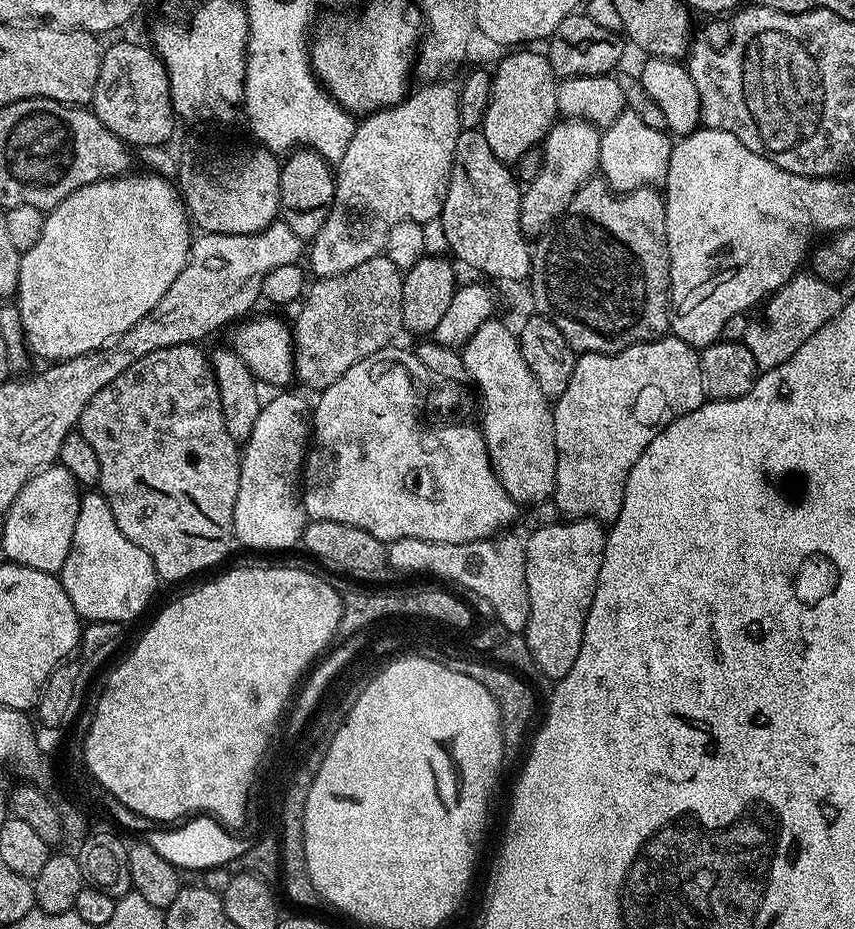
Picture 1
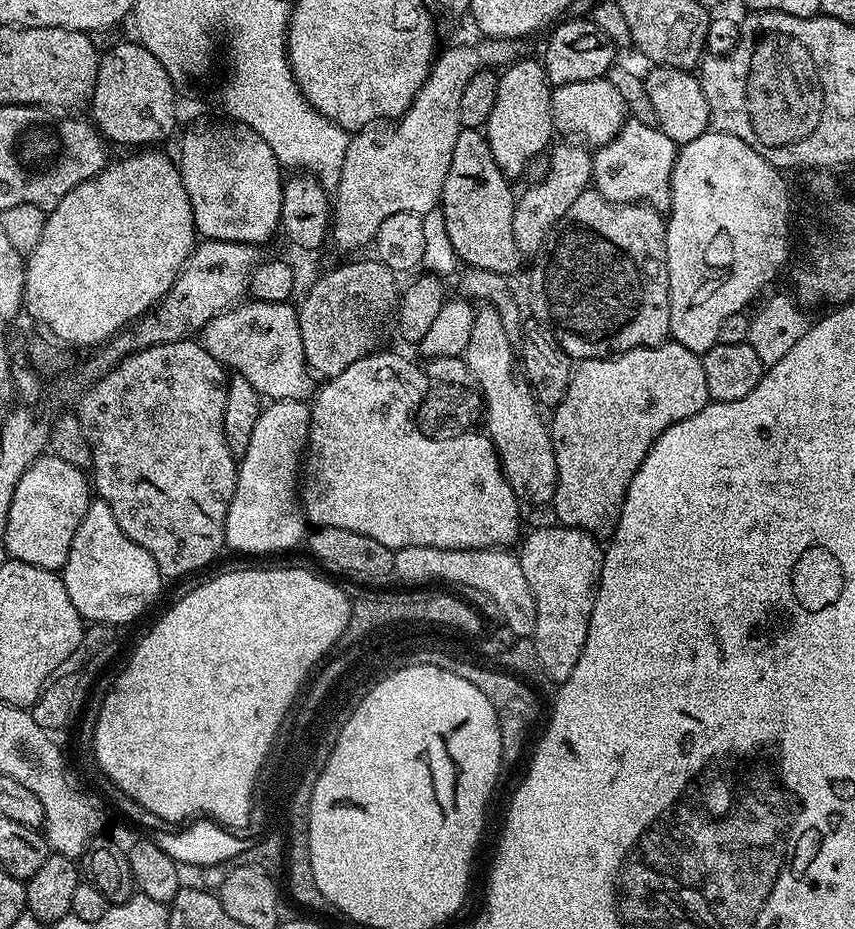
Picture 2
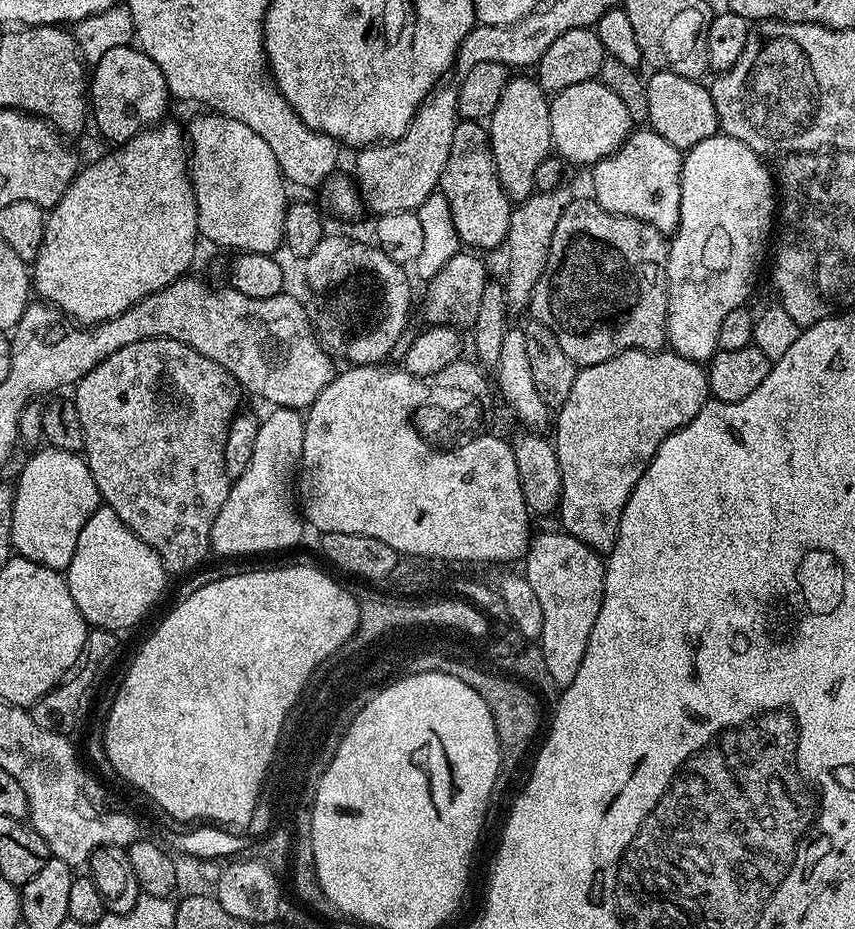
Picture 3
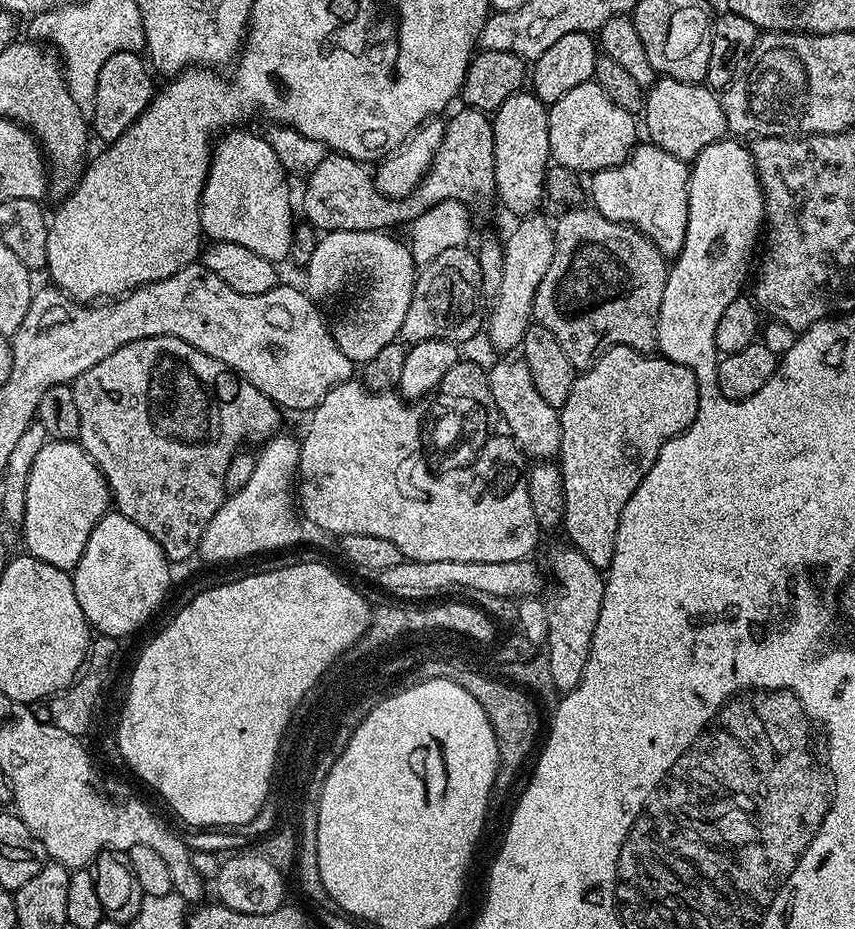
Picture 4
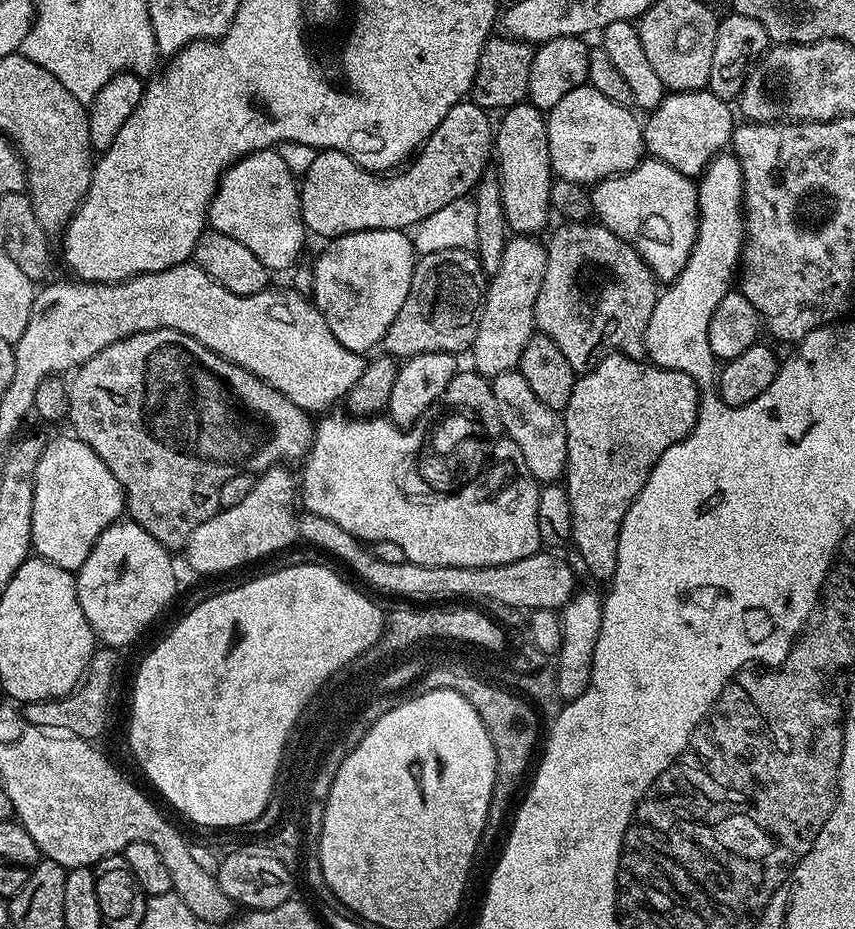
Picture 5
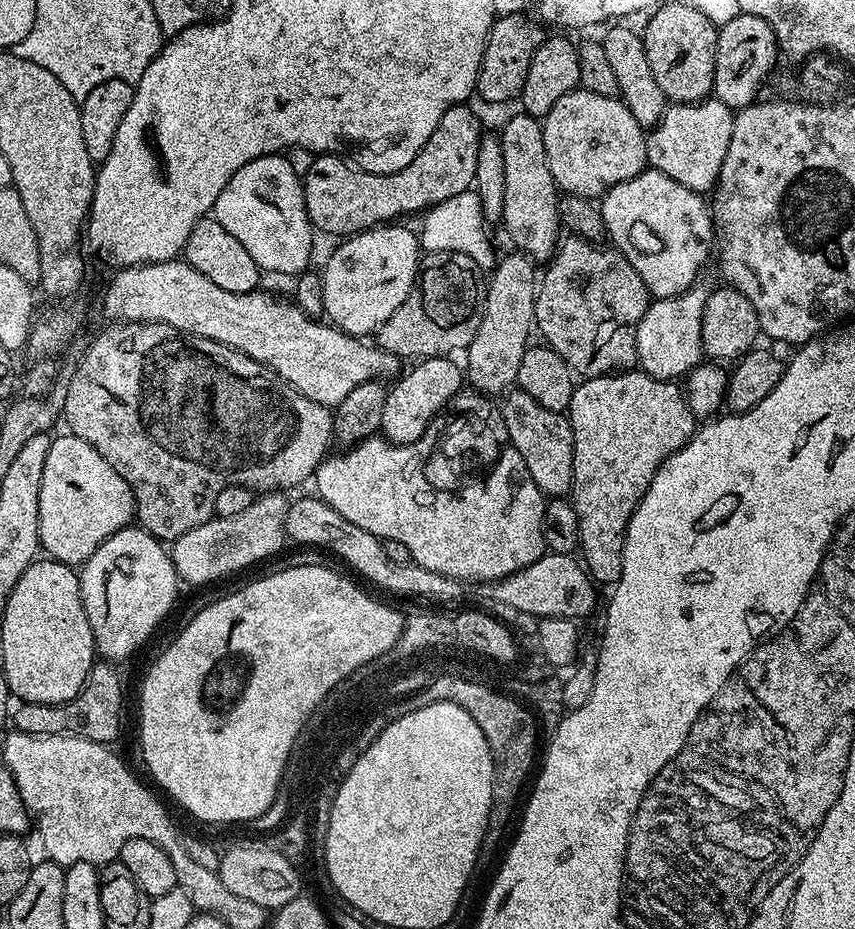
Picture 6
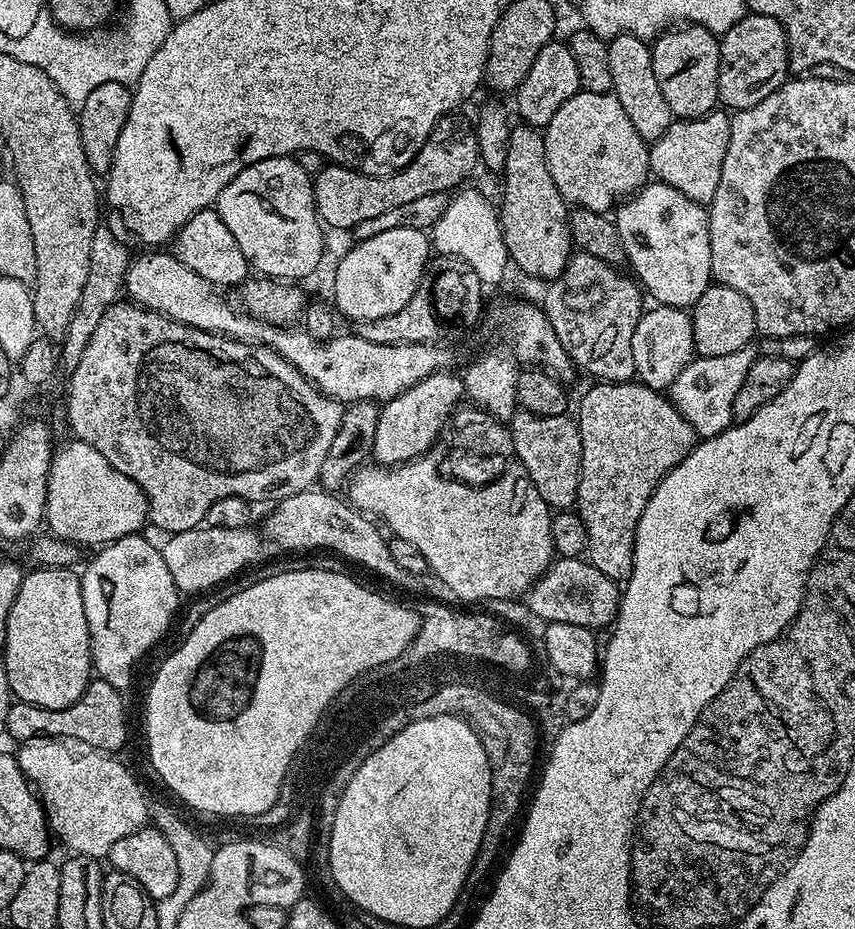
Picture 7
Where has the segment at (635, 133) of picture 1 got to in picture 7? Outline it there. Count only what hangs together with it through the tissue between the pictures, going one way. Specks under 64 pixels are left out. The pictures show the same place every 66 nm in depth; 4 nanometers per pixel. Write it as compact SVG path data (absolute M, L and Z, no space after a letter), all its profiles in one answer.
M649 182L615 209L614 219L618 234L622 238L627 263L629 265L632 263L631 271L642 285L643 291L649 297L652 295L657 305L665 308L692 309L698 298L706 294L709 284L713 283L708 208L686 198L686 194L682 194L682 190L674 190L674 186Z

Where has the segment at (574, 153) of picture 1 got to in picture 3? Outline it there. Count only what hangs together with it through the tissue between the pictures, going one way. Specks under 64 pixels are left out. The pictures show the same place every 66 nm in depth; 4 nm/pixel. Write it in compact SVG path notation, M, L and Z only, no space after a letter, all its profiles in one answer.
M565 186L551 188L549 192L536 192L519 201L510 214L508 227L508 280L503 281L506 301L509 309L529 307L532 291L546 266L546 258L550 250L550 242L554 238L554 226L558 226L558 218L562 218L562 210L574 199L574 192Z

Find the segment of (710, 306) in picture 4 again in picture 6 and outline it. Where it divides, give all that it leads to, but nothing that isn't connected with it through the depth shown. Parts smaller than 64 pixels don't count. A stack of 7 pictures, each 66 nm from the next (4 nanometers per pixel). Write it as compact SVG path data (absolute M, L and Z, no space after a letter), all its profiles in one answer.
M693 286L682 294L671 296L665 300L653 299L644 317L638 322L636 331L637 361L657 360L660 364L668 364L672 372L687 374L698 363L698 333L702 330L702 314L708 301L707 287Z

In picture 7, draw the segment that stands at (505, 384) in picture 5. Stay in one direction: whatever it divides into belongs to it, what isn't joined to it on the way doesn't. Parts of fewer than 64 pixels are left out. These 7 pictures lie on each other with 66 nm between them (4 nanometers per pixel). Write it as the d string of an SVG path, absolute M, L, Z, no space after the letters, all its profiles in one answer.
M518 410L508 421L508 427L512 438L511 449L530 475L542 500L555 511L571 509L576 502L581 472L582 440L577 421L566 414L546 418Z

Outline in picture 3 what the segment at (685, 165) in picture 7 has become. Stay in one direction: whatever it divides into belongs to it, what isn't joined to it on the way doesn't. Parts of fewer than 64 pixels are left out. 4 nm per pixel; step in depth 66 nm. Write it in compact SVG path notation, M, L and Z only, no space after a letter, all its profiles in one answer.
M653 71L646 80L646 102L650 105L647 127L653 132L662 134L670 146L687 150L698 146L706 138L717 135L720 123L714 110L712 93L707 87L703 88L700 80L682 78L682 74L673 72Z

